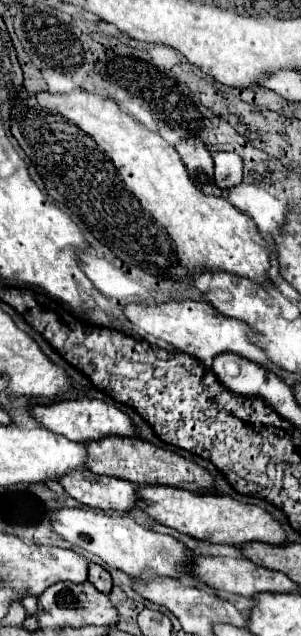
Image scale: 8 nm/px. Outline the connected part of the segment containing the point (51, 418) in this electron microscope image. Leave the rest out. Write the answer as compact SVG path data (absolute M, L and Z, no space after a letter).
M78 398L78 400L60 400L52 404L38 404L32 406L30 416L44 426L46 430L52 430L54 434L62 434L72 442L86 442L86 440L98 440L104 436L136 436L136 428L132 420L118 410L116 406L104 402L104 400L94 400L94 398Z

